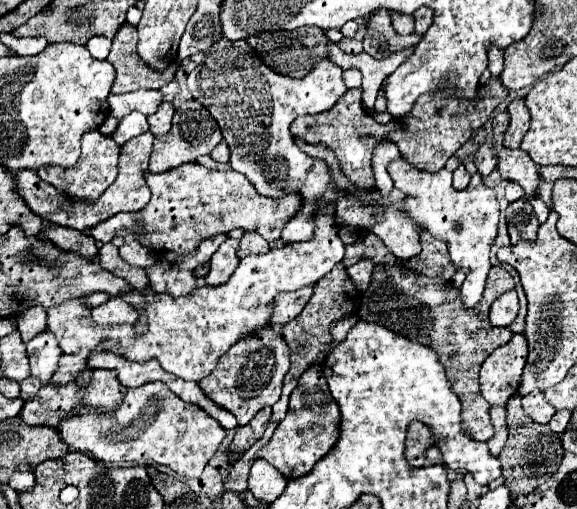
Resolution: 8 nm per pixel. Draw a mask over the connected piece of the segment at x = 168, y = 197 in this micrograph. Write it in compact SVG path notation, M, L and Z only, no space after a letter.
M196 162L178 166L164 174L144 172L146 184L152 190L150 202L136 214L116 214L110 220L94 226L90 236L102 244L110 242L114 236L128 234L128 220L136 218L144 220L144 236L136 236L140 244L152 250L172 250L178 254L190 254L198 248L198 244L214 234L228 234L234 228L242 228L246 232L258 232L268 242L280 238L284 224L294 216L294 212L302 206L300 196L282 196L278 200L260 196L248 178L234 170L216 170L206 168Z

